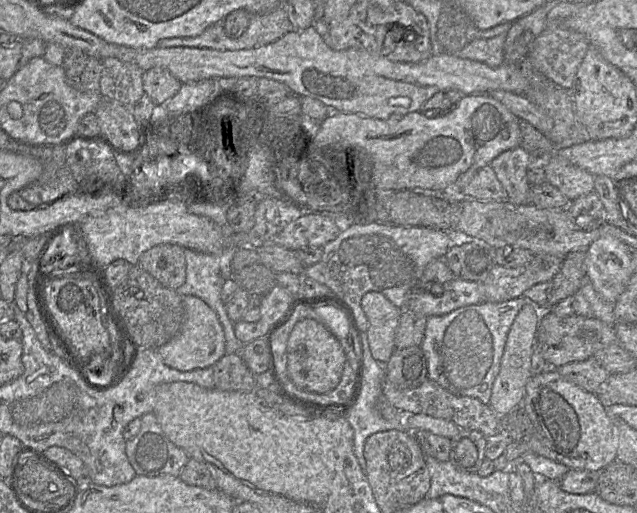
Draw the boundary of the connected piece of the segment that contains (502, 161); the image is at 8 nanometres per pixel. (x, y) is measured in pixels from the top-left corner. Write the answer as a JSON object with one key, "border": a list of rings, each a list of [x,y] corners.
{"border":[[[520,145],[502,152],[490,164],[512,205],[530,203],[531,185],[527,178],[527,169],[532,161],[533,156]]]}

